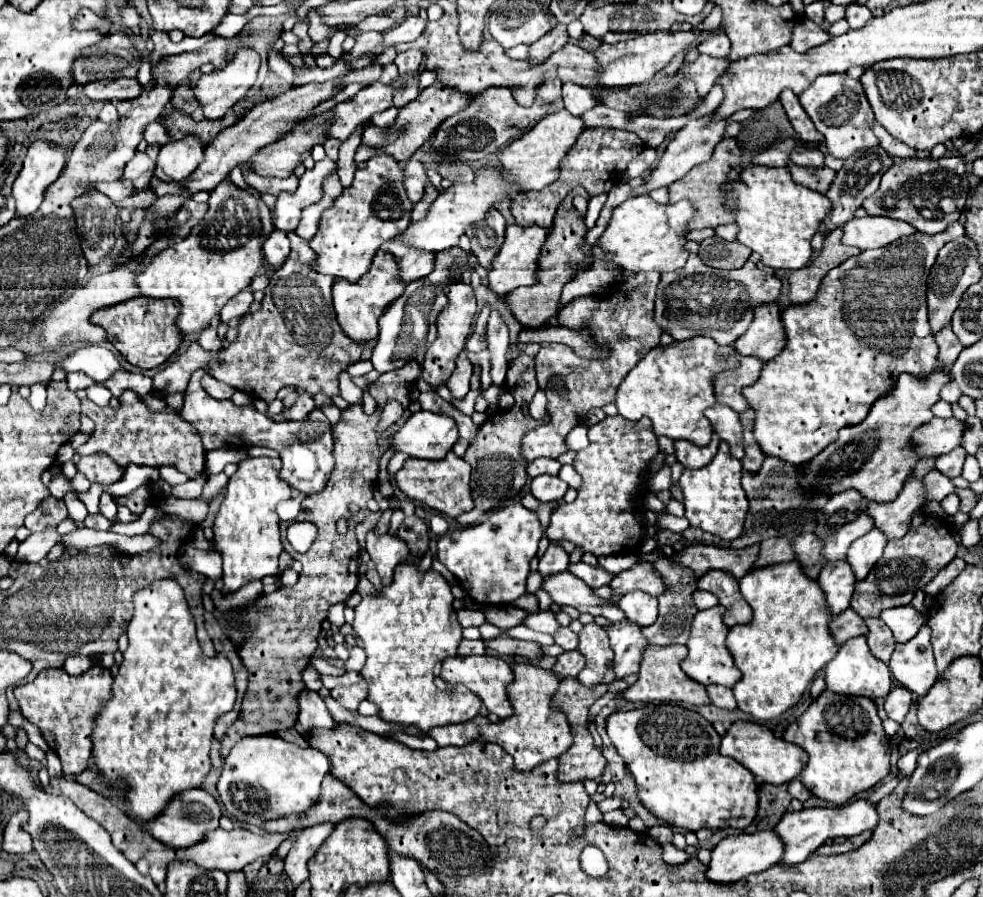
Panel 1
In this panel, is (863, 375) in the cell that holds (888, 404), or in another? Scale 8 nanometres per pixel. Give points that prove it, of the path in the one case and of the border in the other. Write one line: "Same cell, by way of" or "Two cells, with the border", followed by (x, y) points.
Two cells, with the border (839, 431), (864, 421), (875, 401), (891, 391), (896, 378), (901, 373), (927, 376), (932, 371)

